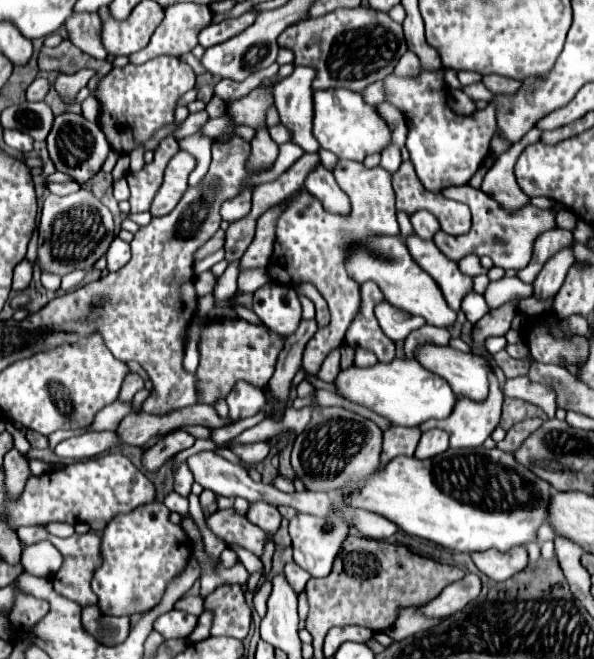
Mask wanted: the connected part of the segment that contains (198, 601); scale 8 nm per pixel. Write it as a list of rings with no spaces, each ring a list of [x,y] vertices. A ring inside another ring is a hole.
[[[184,596],[178,600],[178,610],[200,616],[200,612],[204,610],[204,600],[200,596]]]

